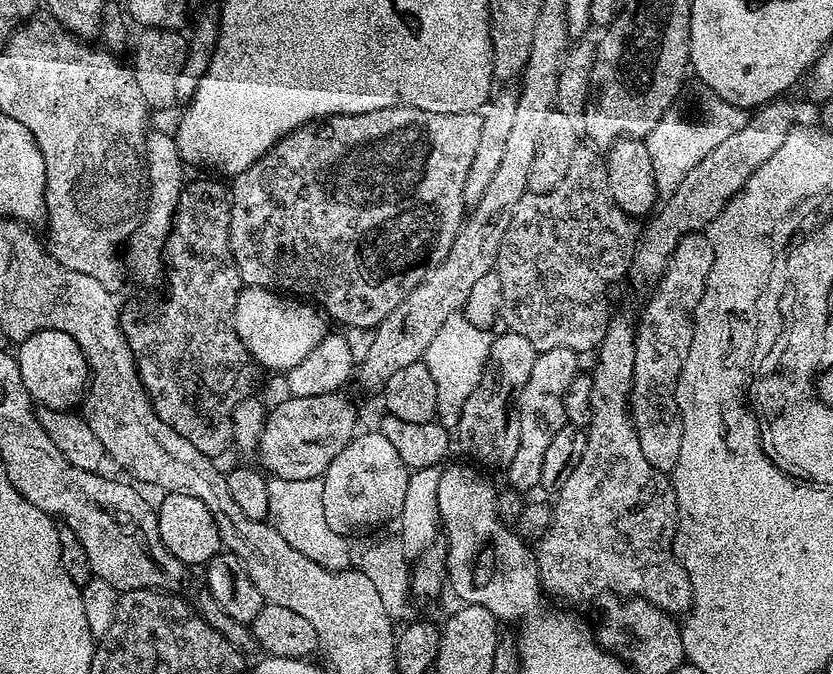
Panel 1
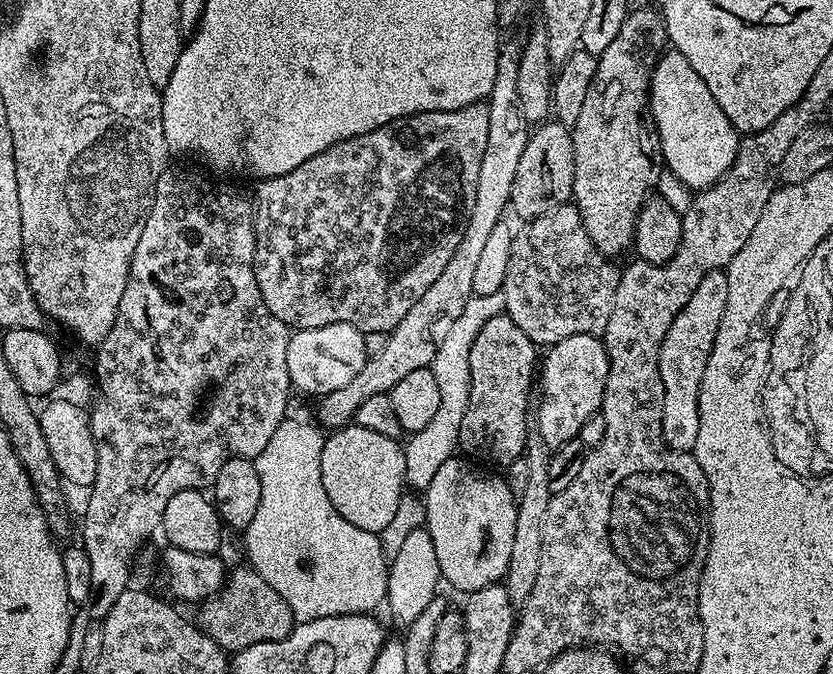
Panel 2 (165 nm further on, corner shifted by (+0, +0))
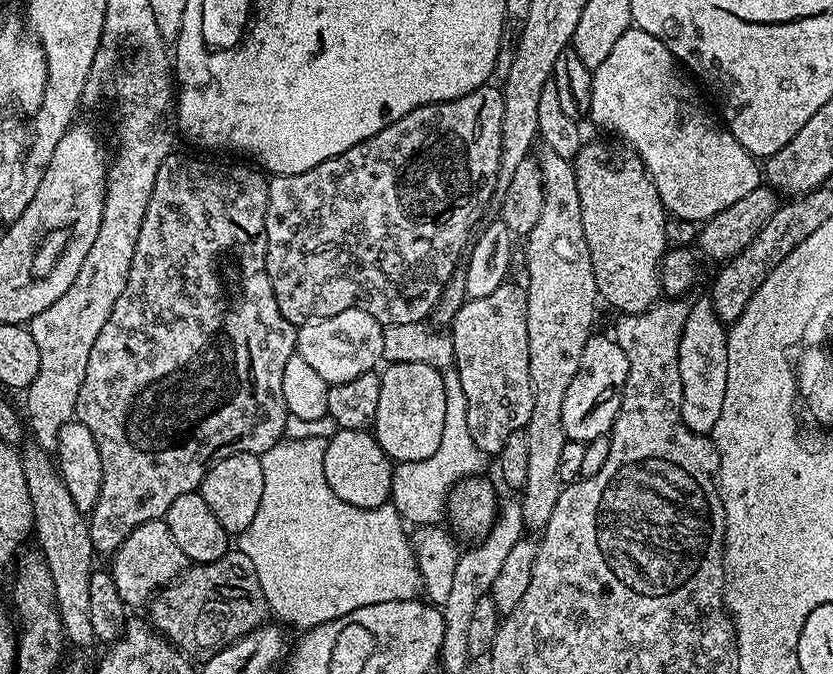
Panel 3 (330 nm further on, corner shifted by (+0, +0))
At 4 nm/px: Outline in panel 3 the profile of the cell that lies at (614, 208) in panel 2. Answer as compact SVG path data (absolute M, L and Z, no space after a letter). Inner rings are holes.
M585 143L581 147L580 153L577 154L574 167L576 169L576 181L578 182L578 202L582 202L582 230L586 233L586 246L590 246L590 262L594 266L594 282L596 283L596 291L599 299L604 300L612 308L617 308L617 313L629 316L630 314L638 314L645 312L651 304L656 303L661 299L660 291L660 259L664 257L666 249L669 247L668 239L666 238L666 222L669 217L664 210L664 203L660 200L658 190L654 186L654 182L648 177L648 172L644 168L639 158L635 155L627 154L628 156L608 156L608 152L600 144Z

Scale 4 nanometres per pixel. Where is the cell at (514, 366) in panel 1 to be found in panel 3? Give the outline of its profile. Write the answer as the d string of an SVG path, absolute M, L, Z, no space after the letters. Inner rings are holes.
M506 282L498 286L498 290L486 294L486 298L468 298L458 310L450 325L450 337L453 342L455 356L454 367L458 378L462 378L462 391L466 393L466 406L468 407L468 421L470 422L470 438L474 438L474 446L485 454L498 454L506 446L506 438L515 431L525 431L530 422L530 410L534 410L532 397L532 383L530 382L530 338L526 334L526 298L528 297L525 285Z

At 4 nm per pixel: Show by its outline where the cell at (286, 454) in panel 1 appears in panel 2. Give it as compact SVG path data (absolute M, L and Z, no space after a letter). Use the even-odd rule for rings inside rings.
M505 43L498 54L498 74L494 78L492 93L488 95L486 101L490 114L490 134L486 134L486 154L482 154L482 166L478 166L478 190L474 190L474 206L468 215L466 230L462 230L462 242L458 242L454 254L450 254L450 262L446 262L442 274L438 274L438 279L430 285L430 290L426 290L426 294L422 294L422 298L418 298L418 302L414 302L414 306L410 306L406 318L402 318L402 322L398 322L398 326L394 326L392 331L387 333L388 341L383 347L383 351L368 357L358 378L353 378L348 385L334 390L329 396L319 397L320 420L325 424L325 426L323 425L325 429L337 430L345 425L351 425L356 419L358 406L362 406L362 402L366 402L366 398L370 398L370 394L391 393L392 388L398 386L398 382L402 382L402 378L406 378L406 374L411 374L413 370L429 367L434 354L438 354L438 346L442 346L446 334L454 327L455 320L462 314L462 310L466 310L466 302L474 294L472 287L474 286L477 263L484 252L494 226L498 226L505 219L503 217L504 208L506 212L512 199L512 187L514 186L514 174L518 170L518 158L522 158L522 150L526 150L526 142L530 135L530 125L522 114L522 106L518 98L520 49L519 43Z

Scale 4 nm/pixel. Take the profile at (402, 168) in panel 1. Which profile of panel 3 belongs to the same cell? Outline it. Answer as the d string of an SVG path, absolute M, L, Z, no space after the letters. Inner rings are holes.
M491 83L483 84L481 88L476 88L470 94L457 100L418 106L414 110L410 110L410 114L398 118L398 122L386 126L378 134L350 146L350 150L314 166L302 174L272 176L268 180L266 270L270 278L270 286L274 290L274 298L278 302L278 310L282 310L282 318L299 326L307 324L310 320L321 320L330 318L334 314L342 314L342 310L361 308L369 312L380 325L385 326L394 323L424 322L433 315L442 290L457 271L456 259L459 258L460 251L462 251L462 256L473 235L472 227L476 223L478 223L477 225L481 223L480 215L483 214L492 192L497 191L496 175L500 169L500 155L502 154L504 93L499 87L492 87Z

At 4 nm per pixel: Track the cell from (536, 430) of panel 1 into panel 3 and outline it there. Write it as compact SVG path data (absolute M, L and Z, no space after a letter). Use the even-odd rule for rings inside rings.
M593 334L589 338L586 350L582 350L580 373L574 378L574 382L570 382L566 398L562 401L562 430L567 439L587 442L611 433L618 418L629 370L630 362L626 362L622 346L618 346L611 335Z

